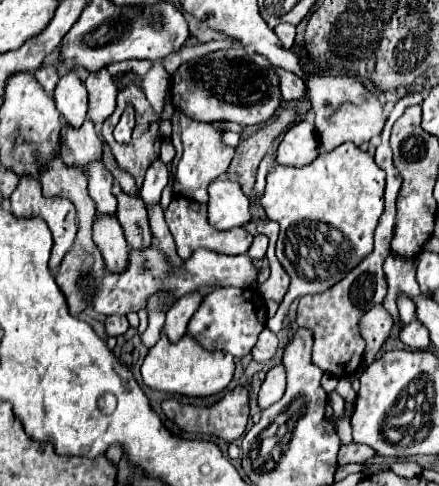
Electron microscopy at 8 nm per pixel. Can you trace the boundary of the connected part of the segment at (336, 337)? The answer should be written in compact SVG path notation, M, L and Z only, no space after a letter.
M413 92L413 94L407 94L403 96L395 108L391 110L385 126L383 126L383 132L381 132L381 144L375 148L375 162L385 170L387 174L387 186L385 186L385 212L379 220L379 226L375 230L375 248L369 256L365 256L365 260L361 262L361 266L353 268L341 282L337 282L337 286L321 292L321 294L313 294L313 296L305 296L299 300L299 306L297 306L297 324L301 328L307 328L313 332L313 364L319 366L325 374L331 374L331 376L337 376L337 378L343 378L343 376L349 376L353 374L359 364L361 364L361 358L363 358L363 348L365 348L365 342L359 334L359 318L365 310L369 310L377 300L379 304L383 302L385 294L387 294L387 282L385 282L385 276L383 276L383 260L391 254L391 240L393 240L393 234L395 234L395 208L397 208L397 194L399 194L399 188L401 188L401 176L397 172L397 168L393 166L393 160L391 160L391 148L389 148L389 134L391 134L391 126L395 124L395 120L405 112L407 106L411 104L421 104L423 96Z

